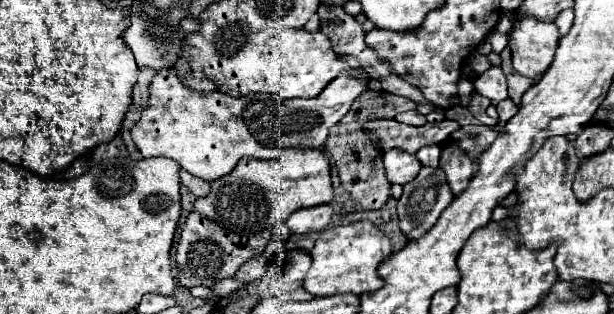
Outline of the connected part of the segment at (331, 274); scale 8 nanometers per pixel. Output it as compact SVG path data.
M371 221L329 227L321 231L315 241L311 251L313 265L305 277L303 287L315 297L329 297L337 293L363 295L367 291L377 291L383 287L383 281L377 275L377 267L381 259L387 259L387 255L393 255L391 241Z

